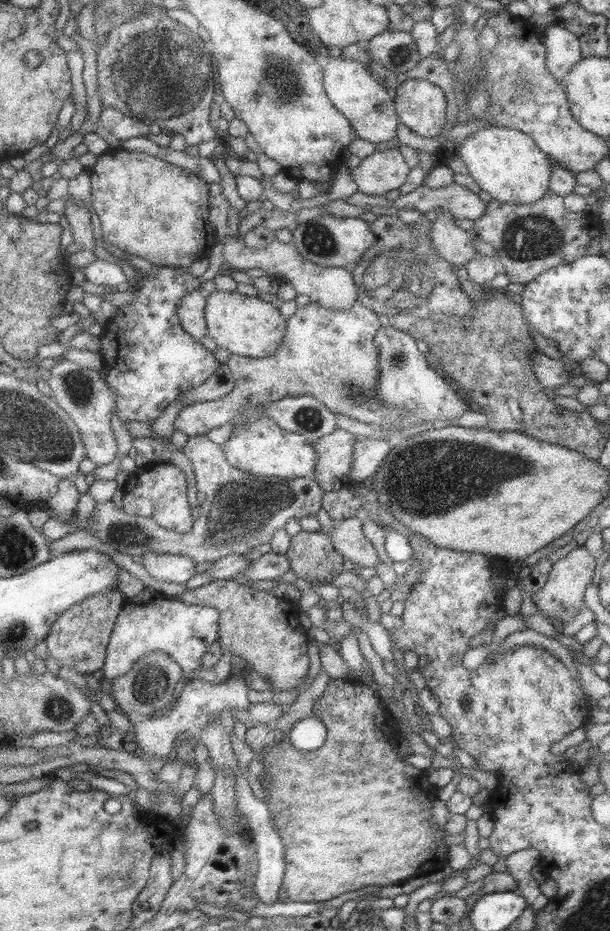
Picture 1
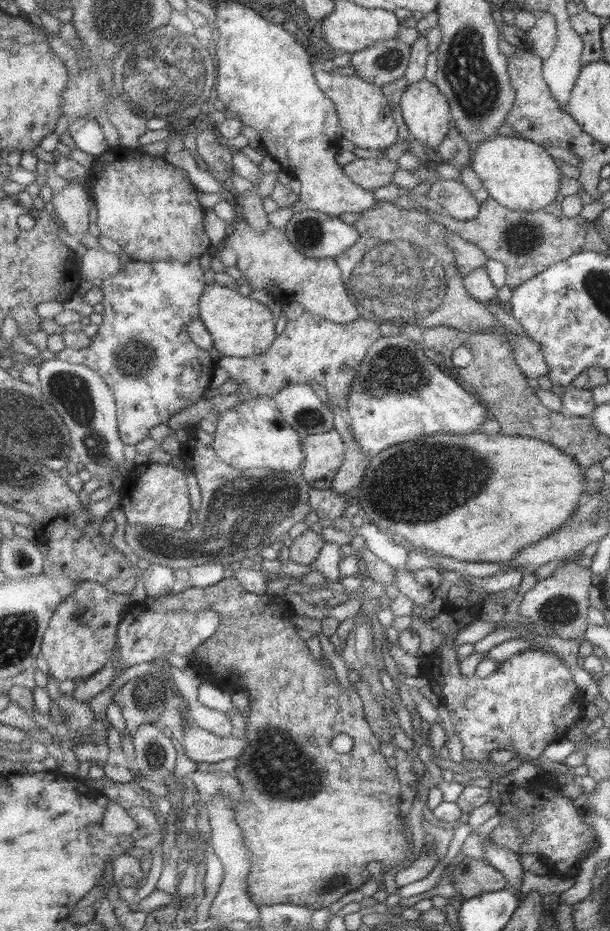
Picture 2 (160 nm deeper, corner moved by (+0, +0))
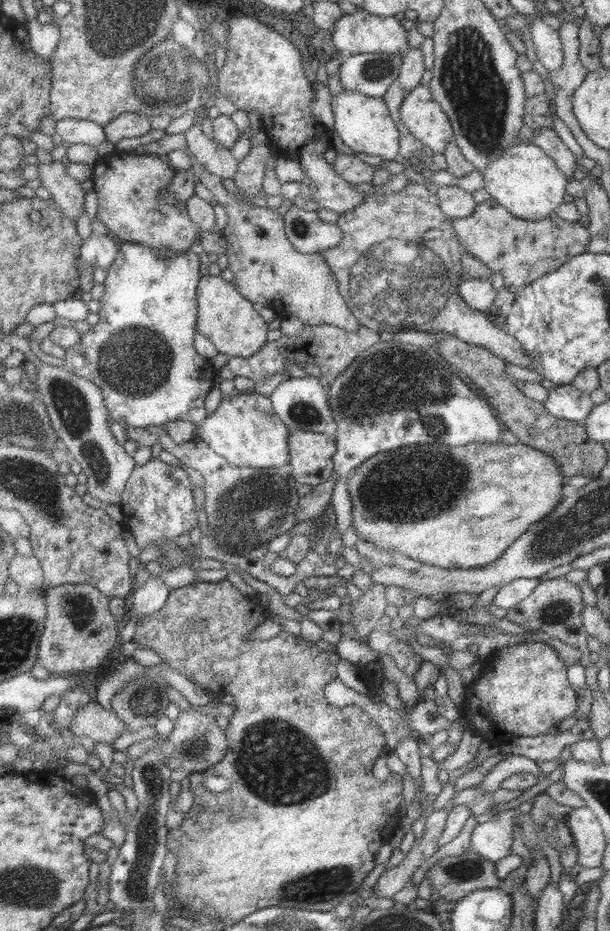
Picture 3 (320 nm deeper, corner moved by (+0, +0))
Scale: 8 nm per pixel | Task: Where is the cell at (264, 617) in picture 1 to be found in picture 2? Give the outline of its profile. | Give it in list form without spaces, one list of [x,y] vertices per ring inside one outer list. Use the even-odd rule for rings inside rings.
[[[224,576],[215,584],[206,587],[189,587],[182,592],[175,594],[167,592],[159,597],[146,597],[142,602],[143,609],[153,613],[163,610],[167,613],[185,612],[195,613],[203,610],[213,610],[219,614],[220,621],[215,632],[201,643],[200,648],[195,648],[193,654],[187,656],[190,661],[195,662],[195,671],[199,675],[206,675],[206,679],[210,679],[215,684],[219,684],[221,688],[229,686],[239,686],[248,694],[248,711],[243,715],[244,729],[238,734],[244,737],[244,749],[235,757],[237,762],[234,771],[238,785],[241,789],[239,802],[231,800],[231,797],[225,796],[229,800],[229,807],[235,811],[235,823],[239,826],[245,849],[251,855],[251,864],[249,864],[249,872],[247,872],[247,895],[258,907],[271,904],[292,904],[299,905],[308,909],[319,909],[320,906],[328,907],[333,902],[337,902],[339,898],[360,888],[371,877],[367,872],[367,862],[380,862],[381,872],[385,873],[396,866],[400,865],[407,856],[411,854],[413,844],[411,842],[411,834],[407,834],[407,838],[401,834],[401,824],[399,824],[399,804],[401,798],[399,793],[399,780],[395,775],[395,769],[391,769],[385,763],[385,757],[380,753],[380,743],[377,737],[373,735],[371,729],[365,721],[363,709],[359,695],[355,692],[355,687],[340,688],[333,669],[326,665],[323,660],[315,659],[310,653],[306,640],[301,639],[297,635],[296,627],[292,624],[293,612],[286,604],[281,596],[268,595],[267,593],[255,594],[245,591],[241,588],[238,580],[231,576]],[[336,734],[347,734],[351,738],[353,745],[348,753],[335,753],[329,744],[331,738]]]

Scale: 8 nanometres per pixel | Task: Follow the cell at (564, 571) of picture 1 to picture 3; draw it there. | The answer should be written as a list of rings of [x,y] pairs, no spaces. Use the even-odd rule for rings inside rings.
[[[561,576],[541,581],[527,598],[506,610],[506,618],[528,631],[542,631],[576,648],[581,656],[578,663],[585,665],[588,663],[587,656],[590,652],[585,643],[587,633],[582,625],[581,610],[583,610],[583,602],[578,585],[565,581]]]

